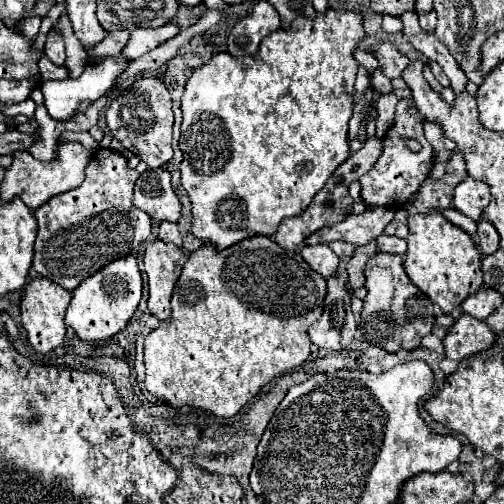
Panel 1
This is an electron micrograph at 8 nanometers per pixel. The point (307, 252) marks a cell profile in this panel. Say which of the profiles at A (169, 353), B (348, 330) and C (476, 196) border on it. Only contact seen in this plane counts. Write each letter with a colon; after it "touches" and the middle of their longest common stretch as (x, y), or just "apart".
A: touches (309, 266)
B: touches (338, 263)
C: apart

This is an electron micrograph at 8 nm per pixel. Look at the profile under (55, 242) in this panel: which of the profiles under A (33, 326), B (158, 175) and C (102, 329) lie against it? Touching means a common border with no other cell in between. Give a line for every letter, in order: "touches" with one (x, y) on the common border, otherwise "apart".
A: touches (55, 283)
B: touches (135, 205)
C: touches (103, 267)

